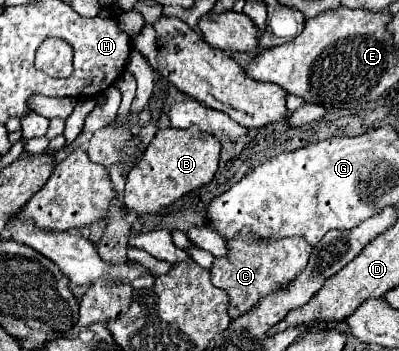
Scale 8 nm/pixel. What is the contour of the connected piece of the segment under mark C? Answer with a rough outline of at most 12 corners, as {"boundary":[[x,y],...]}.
{"boundary":[[302,238],[226,240],[210,278],[228,294],[230,318],[252,310],[300,274]]}

